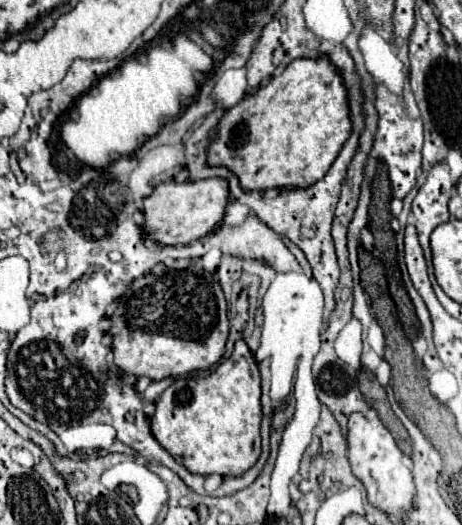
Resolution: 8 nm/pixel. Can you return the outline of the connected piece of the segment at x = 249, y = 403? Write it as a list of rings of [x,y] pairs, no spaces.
[[[243,340],[235,342],[235,350],[229,360],[223,360],[207,376],[183,376],[177,378],[155,402],[155,414],[151,416],[151,432],[157,442],[189,472],[193,474],[221,474],[239,476],[249,470],[261,454],[261,376],[257,360]]]

